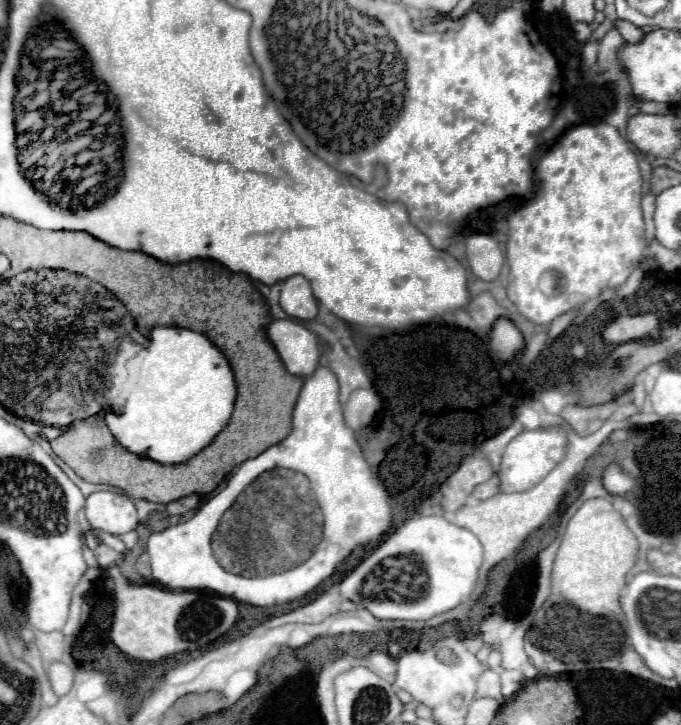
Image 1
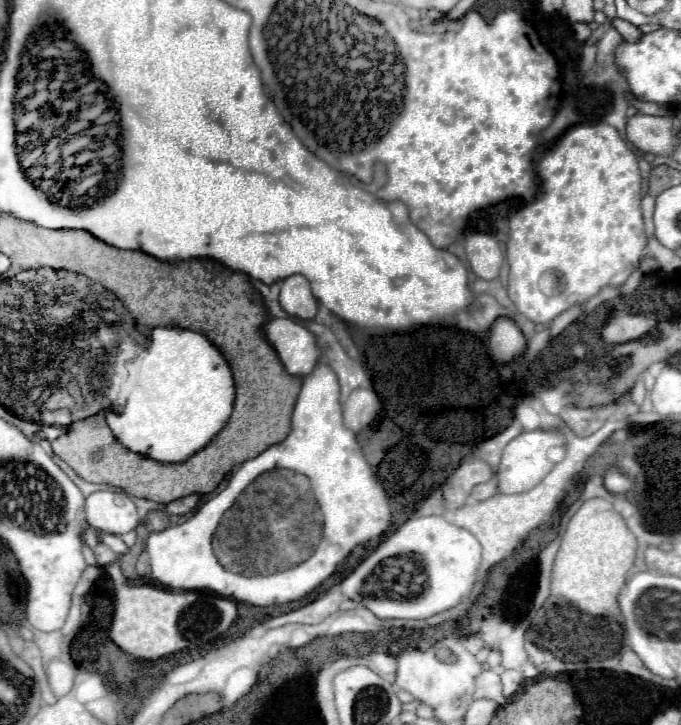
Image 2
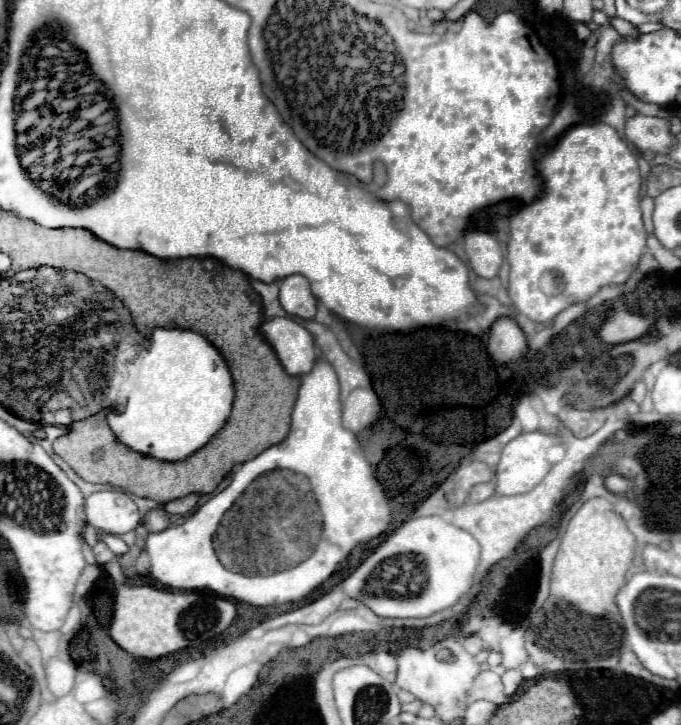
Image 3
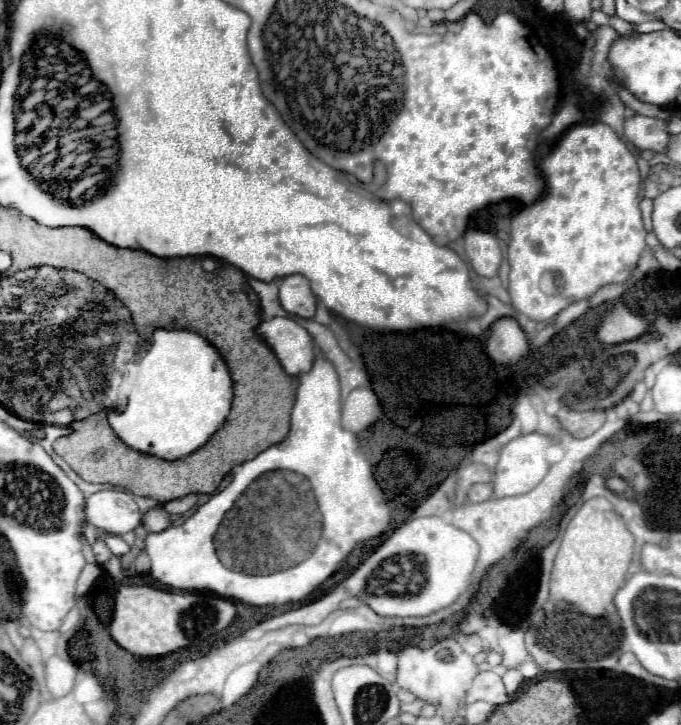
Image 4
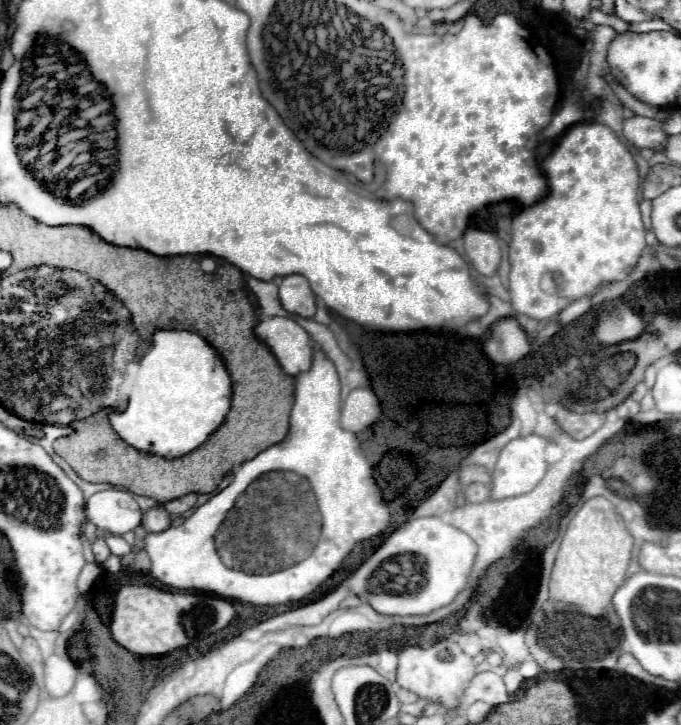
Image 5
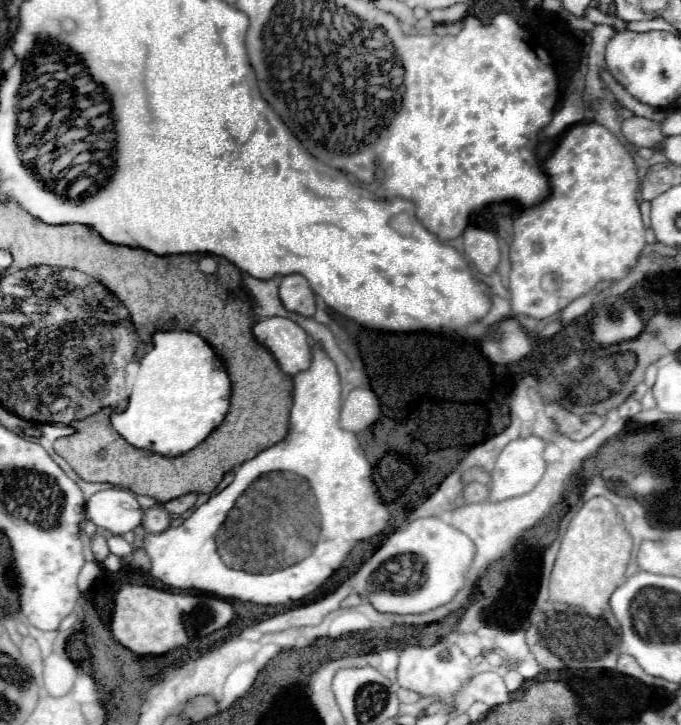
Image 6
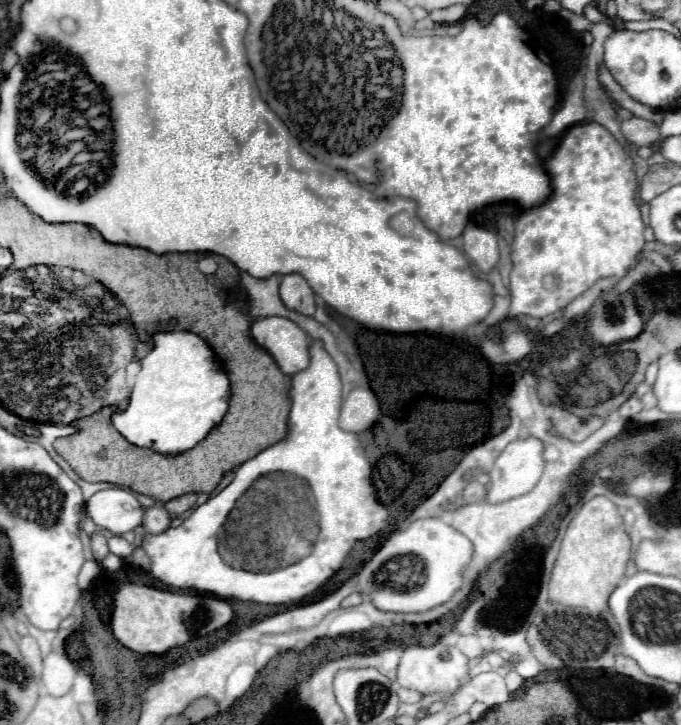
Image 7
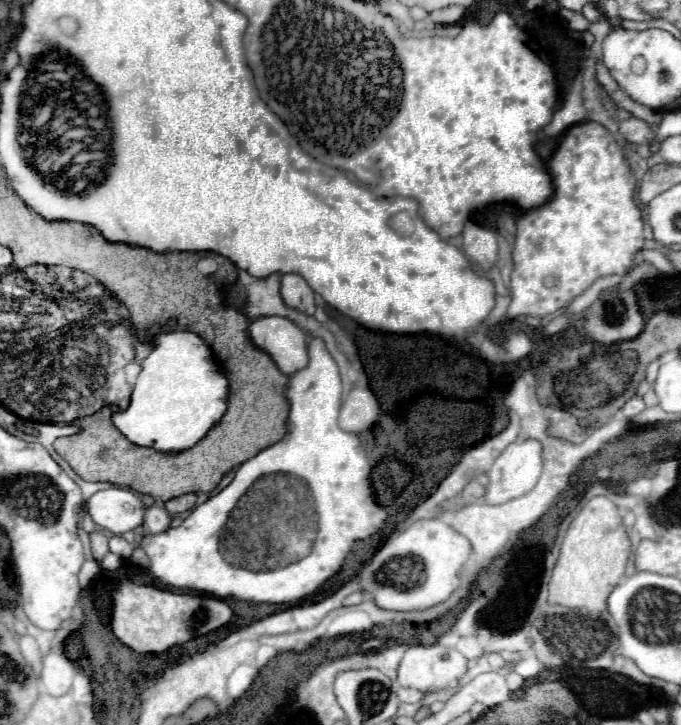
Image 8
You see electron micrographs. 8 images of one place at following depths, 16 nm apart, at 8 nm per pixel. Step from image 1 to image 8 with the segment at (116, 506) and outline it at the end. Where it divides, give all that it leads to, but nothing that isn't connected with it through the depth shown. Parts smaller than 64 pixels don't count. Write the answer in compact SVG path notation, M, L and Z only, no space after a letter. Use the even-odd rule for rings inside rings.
M112 486L96 492L86 502L86 510L100 528L112 534L124 534L142 526L146 506L132 488Z

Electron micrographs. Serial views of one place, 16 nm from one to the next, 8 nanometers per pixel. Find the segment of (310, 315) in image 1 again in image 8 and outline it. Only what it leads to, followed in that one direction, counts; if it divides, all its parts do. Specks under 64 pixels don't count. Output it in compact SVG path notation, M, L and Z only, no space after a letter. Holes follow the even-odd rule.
M282 274L282 298L288 306L298 308L304 314L314 314L316 310L316 294L298 274Z

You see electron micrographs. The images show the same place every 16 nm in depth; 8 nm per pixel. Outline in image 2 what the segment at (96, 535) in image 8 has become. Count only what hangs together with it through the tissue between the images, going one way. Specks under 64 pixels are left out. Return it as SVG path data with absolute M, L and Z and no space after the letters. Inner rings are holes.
M98 542L98 544L96 544L94 554L96 554L98 566L106 566L106 564L110 564L112 560L116 560L116 558L118 558L118 556L116 556L116 554L106 546L106 544L102 544L102 542Z

